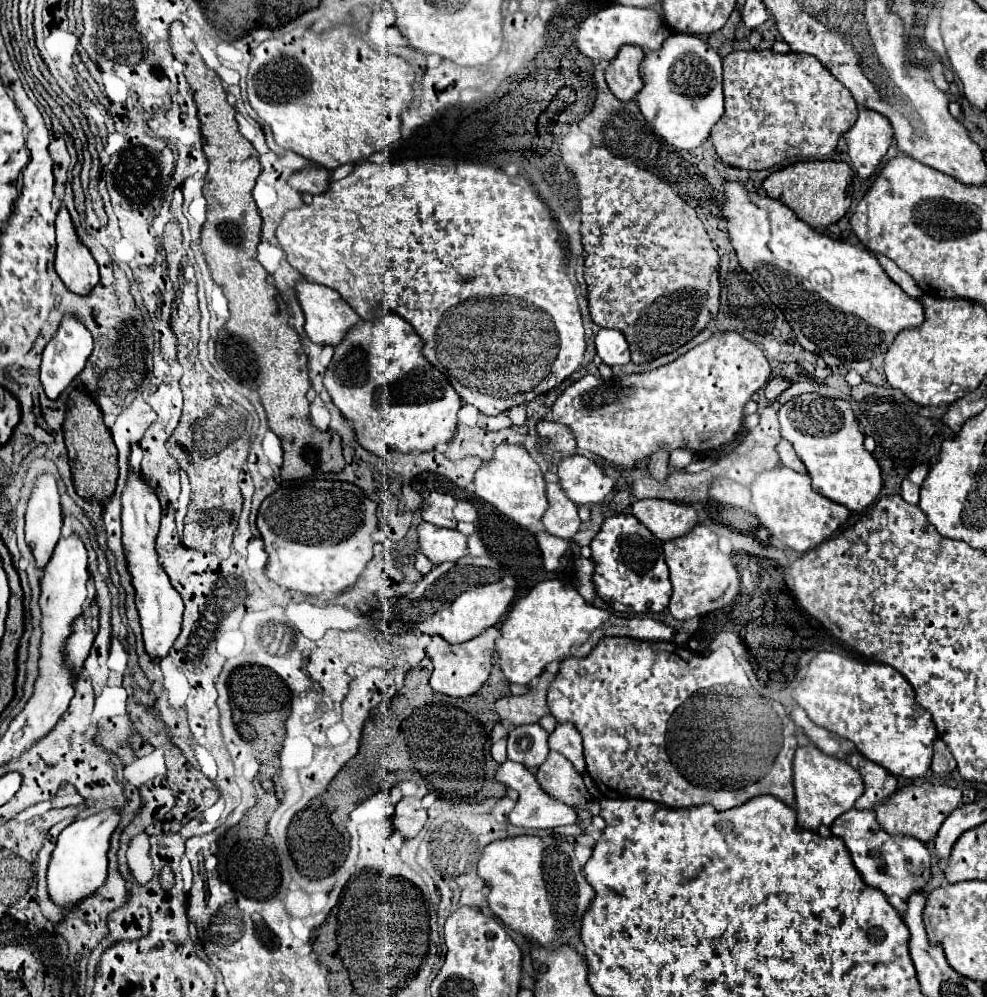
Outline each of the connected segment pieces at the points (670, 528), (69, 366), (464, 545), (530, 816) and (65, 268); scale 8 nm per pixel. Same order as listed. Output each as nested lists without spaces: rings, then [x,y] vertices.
[[[636,500],[632,514],[650,528],[658,540],[678,538],[698,524],[698,514],[690,504],[670,500]]]
[[[66,314],[60,324],[60,330],[48,342],[48,346],[44,348],[44,354],[42,354],[40,382],[42,382],[42,388],[50,400],[56,400],[68,388],[68,384],[84,370],[92,350],[94,350],[94,342],[92,342],[86,326],[82,326],[82,322],[78,318],[74,318],[72,314]]]
[[[420,522],[418,526],[420,552],[432,562],[456,562],[468,554],[468,538],[452,528],[438,528],[430,522]]]
[[[506,760],[504,764],[500,764],[498,772],[496,772],[496,780],[506,784],[508,788],[516,790],[520,794],[516,808],[508,814],[508,822],[520,828],[536,828],[536,830],[552,830],[556,826],[566,826],[566,824],[574,824],[576,822],[576,812],[574,808],[550,798],[546,792],[542,792],[538,786],[536,776],[532,774],[532,770],[528,770],[522,764],[516,764],[512,760]]]
[[[66,206],[60,208],[56,218],[56,242],[58,242],[54,260],[56,274],[70,292],[78,296],[90,294],[90,290],[100,280],[98,264],[88,252],[88,248],[80,244]]]

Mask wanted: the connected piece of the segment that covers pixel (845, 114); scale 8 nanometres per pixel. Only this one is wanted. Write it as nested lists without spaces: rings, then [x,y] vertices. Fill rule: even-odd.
[[[774,50],[732,52],[722,58],[722,68],[726,110],[714,124],[714,130],[710,130],[710,140],[722,162],[730,166],[744,170],[764,170],[796,156],[826,156],[836,150],[838,138],[846,134],[856,122],[858,108],[850,90],[826,74],[826,68],[810,54],[778,54]]]

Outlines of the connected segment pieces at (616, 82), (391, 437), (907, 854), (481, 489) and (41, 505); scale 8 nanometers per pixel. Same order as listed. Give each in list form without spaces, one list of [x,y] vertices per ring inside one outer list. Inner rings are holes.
[[[622,46],[614,62],[608,64],[606,82],[618,100],[632,100],[640,92],[642,78],[638,74],[638,68],[642,58],[644,50],[640,46]]]
[[[388,310],[376,312],[376,322],[358,322],[346,338],[334,348],[334,358],[324,376],[324,388],[328,390],[332,402],[340,408],[342,416],[352,422],[356,442],[376,456],[386,456],[388,450],[412,452],[412,450],[432,450],[436,444],[446,444],[456,432],[456,414],[462,406],[460,396],[450,386],[446,376],[436,370],[424,356],[424,342],[406,320]]]
[[[848,810],[832,824],[832,834],[842,838],[852,854],[852,862],[858,868],[866,886],[878,888],[884,896],[898,894],[908,900],[910,894],[920,892],[930,880],[932,854],[924,842],[914,836],[890,836],[882,830],[874,810]]]
[[[506,444],[496,448],[494,458],[484,462],[476,470],[474,478],[474,492],[496,506],[504,516],[518,522],[520,526],[540,526],[540,520],[544,512],[548,510],[546,500],[546,482],[540,472],[540,466],[532,460],[532,456],[526,452],[522,444]]]
[[[42,474],[36,480],[26,508],[26,544],[34,554],[36,568],[44,570],[60,538],[62,514],[56,478]]]

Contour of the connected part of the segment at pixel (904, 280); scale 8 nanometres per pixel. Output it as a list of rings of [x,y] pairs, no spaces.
[[[874,253],[878,261],[880,262],[881,266],[884,268],[888,276],[897,283],[909,296],[912,298],[920,297],[923,292],[917,286],[915,281],[909,276],[906,272],[898,268],[895,262],[892,262],[889,258],[882,254]]]

